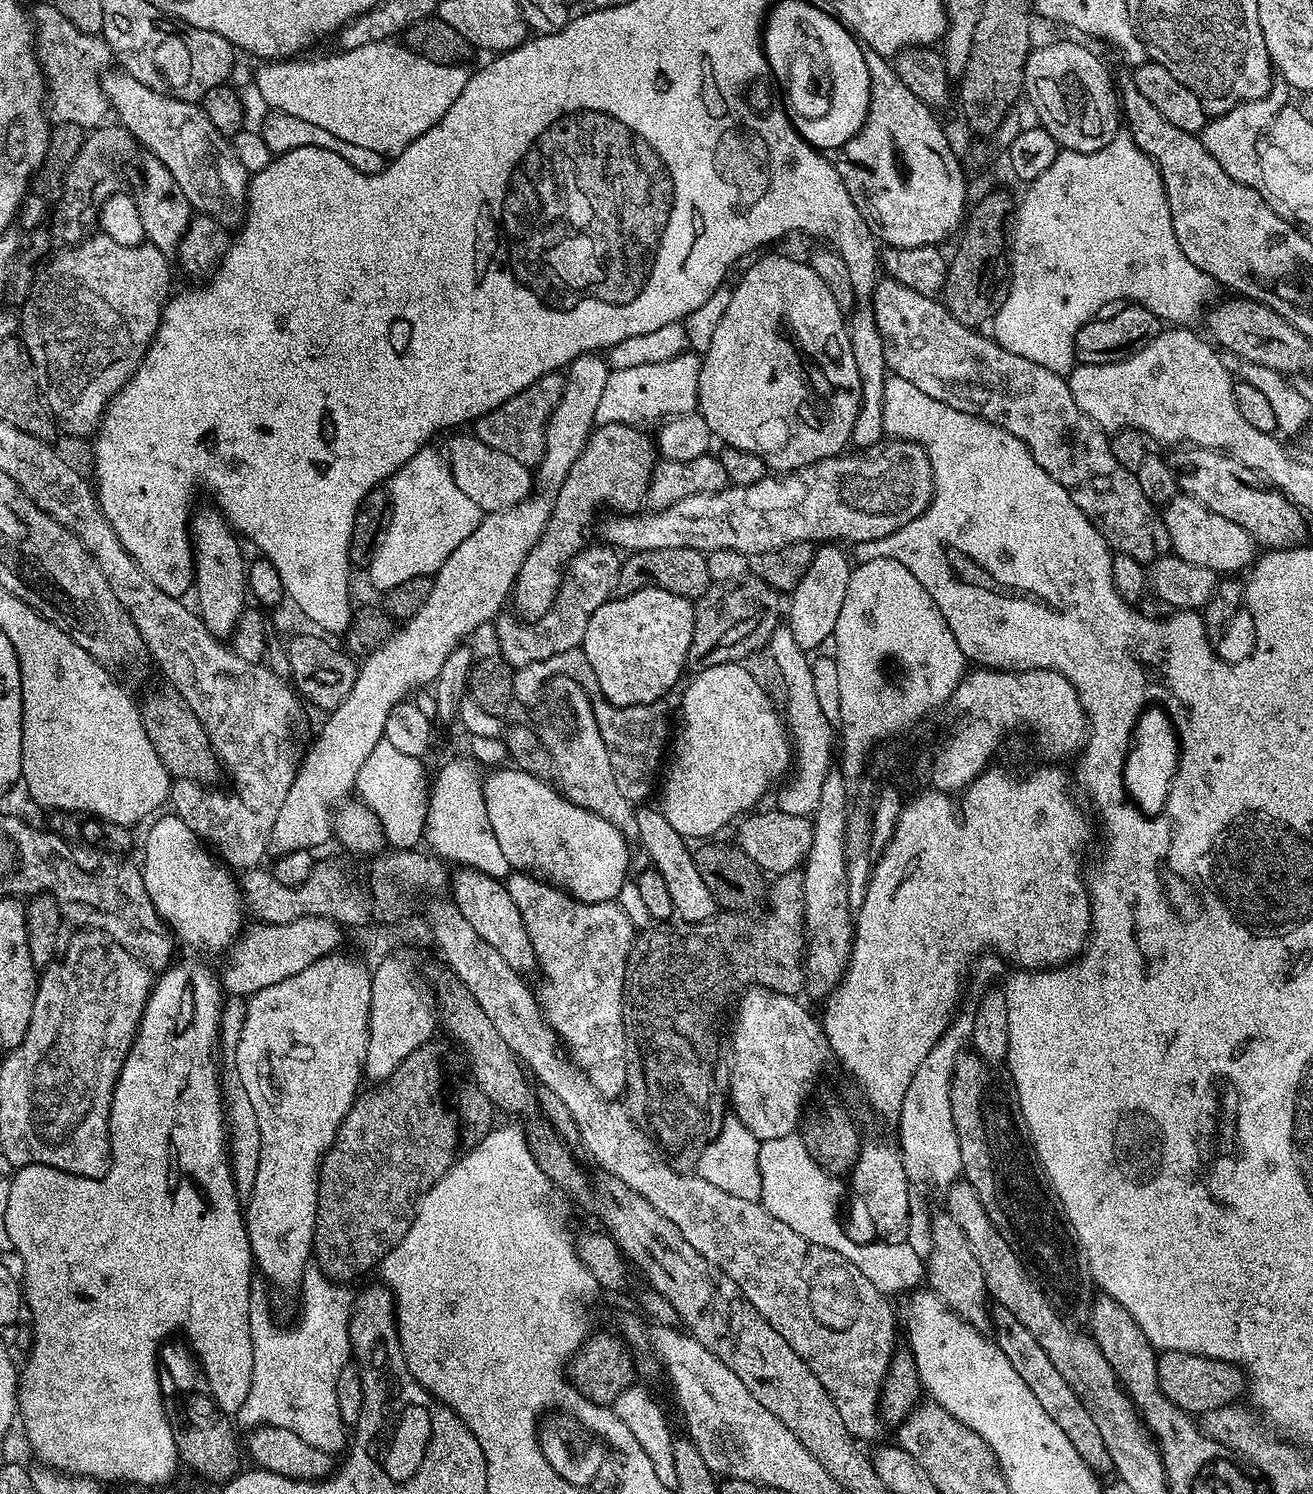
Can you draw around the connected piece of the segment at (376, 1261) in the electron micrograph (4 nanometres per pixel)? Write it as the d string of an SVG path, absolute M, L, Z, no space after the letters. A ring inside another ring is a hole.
M433 1038L428 1043L418 1046L418 1050L411 1052L386 1079L379 1081L373 1087L376 1088L373 1092L368 1092L365 1096L364 1093L357 1095L352 1104L352 1109L348 1111L346 1118L342 1118L334 1142L328 1147L324 1159L320 1162L316 1233L312 1239L312 1254L315 1263L320 1263L317 1264L319 1271L323 1272L329 1280L348 1282L344 1280L352 1280L355 1276L370 1271L371 1268L372 1271L379 1269L380 1263L387 1258L390 1250L394 1250L394 1246L398 1246L398 1242L402 1242L402 1238L406 1238L406 1230L410 1230L410 1226L416 1217L416 1206L420 1203L420 1197L430 1191L456 1165L456 1161L460 1159L465 1150L471 1148L480 1137L487 1136L494 1127L492 1103L486 1098L486 1094L482 1094L482 1090L476 1087L471 1075L466 1071L466 1064L461 1053L455 1047L452 1047L452 1049L447 1048L444 1044L439 1044L438 1040Z

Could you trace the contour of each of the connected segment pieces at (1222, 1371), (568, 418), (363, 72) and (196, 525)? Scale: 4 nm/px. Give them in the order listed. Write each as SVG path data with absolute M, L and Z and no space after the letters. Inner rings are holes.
M1161 1351L1156 1361L1158 1384L1162 1386L1162 1394L1166 1394L1166 1398L1170 1398L1174 1406L1189 1414L1203 1414L1231 1405L1235 1401L1232 1399L1246 1388L1245 1373L1222 1360L1211 1360L1189 1352Z
M585 354L572 361L566 369L568 381L564 384L564 393L560 396L560 401L556 404L556 409L552 412L552 417L547 417L546 427L542 432L542 448L543 452L538 461L540 467L540 476L538 472L538 480L545 484L549 490L555 490L560 487L561 482L566 478L566 474L570 474L570 466L574 466L574 462L582 454L582 450L586 446L588 437L594 431L594 410L598 410L598 402L602 399L602 390L606 390L606 382L608 381L608 373L610 365L603 355Z
M387 39L376 41L370 45L358 46L357 49L340 50L337 53L337 56L328 56L325 60L285 58L279 62L261 63L262 66L254 77L254 83L266 98L271 111L262 122L258 140L260 144L268 146L272 153L279 154L298 150L302 146L318 146L322 150L334 150L334 154L338 154L338 158L346 158L346 162L350 162L350 166L354 166L354 170L358 170L362 174L378 174L384 169L386 158L397 156L402 150L406 150L406 146L410 146L410 142L419 140L422 134L426 134L426 130L430 130L430 126L434 126L441 120L446 114L446 110L450 110L450 106L454 106L454 98L458 98L458 94L462 94L470 75L467 67L458 64L435 64L427 60L425 56L414 54L409 48L405 48L403 43L389 42Z
M209 506L195 513L190 520L190 532L194 537L194 593L200 621L218 638L228 638L236 631L236 624L240 621L246 607L246 559L240 553L241 541L231 524L215 507Z

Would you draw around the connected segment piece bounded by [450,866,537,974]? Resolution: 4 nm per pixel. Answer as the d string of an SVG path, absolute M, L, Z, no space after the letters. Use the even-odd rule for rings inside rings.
M460 866L455 871L450 876L451 903L466 922L474 926L478 938L490 942L490 946L494 946L494 950L498 950L498 954L502 954L502 958L506 958L508 965L517 972L526 974L531 967L533 969L537 965L536 955L526 934L522 914L518 914L518 906L514 906L507 887L497 877L487 876L477 868Z

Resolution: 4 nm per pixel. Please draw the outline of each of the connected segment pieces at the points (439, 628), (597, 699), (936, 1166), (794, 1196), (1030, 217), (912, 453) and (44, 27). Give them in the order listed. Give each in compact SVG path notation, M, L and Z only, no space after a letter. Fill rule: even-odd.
M539 492L516 507L507 508L505 512L487 513L474 534L470 534L470 538L466 538L466 542L462 542L462 546L458 546L458 550L454 550L454 554L450 554L450 558L446 558L444 565L434 573L432 589L426 602L422 602L416 613L389 635L382 647L375 648L363 657L350 694L346 694L342 703L327 713L328 721L325 722L320 737L313 742L304 764L302 760L296 771L292 788L282 802L282 810L278 810L278 818L272 827L271 836L268 837L269 853L297 852L303 848L312 850L315 849L315 844L324 844L328 839L333 839L334 809L348 796L348 791L351 793L355 789L356 779L366 758L370 758L370 754L374 754L374 746L385 739L384 727L391 708L400 701L407 701L417 690L431 685L438 670L442 670L446 658L450 658L452 651L465 643L464 636L478 631L487 620L488 623L495 621L504 599L507 601L511 597L518 570L522 570L522 562L526 562L526 554L530 554L546 522L552 516L553 493Z
M583 647L571 648L562 654L554 654L544 662L530 662L515 669L513 674L515 703L517 705L534 703L536 684L543 685L550 674L574 678L574 682L578 682L582 690L586 690L586 694L592 700L594 718L598 722L602 742L606 742L606 750L610 754L610 766L614 766L614 782L618 782L618 790L630 801L647 801L644 799L647 798L648 791L656 780L656 771L659 770L660 759L664 756L664 743L668 740L668 712L663 708L665 705L657 702L625 708L614 706L602 694L602 686L598 686L594 666L590 666Z
M975 999L961 1005L949 1029L940 1036L938 1042L919 1063L907 1087L896 1127L900 1134L898 1150L903 1158L903 1168L906 1170L909 1183L932 1180L941 1188L947 1188L953 1181L959 1179L963 1171L961 1144L958 1142L953 1111L950 1108L950 1088L956 1060L967 1045L966 1036L970 1036L974 1030L978 1005Z
M793 1132L782 1138L761 1142L758 1160L761 1204L804 1240L828 1248L843 1257L847 1263L857 1266L884 1295L894 1296L902 1288L916 1288L923 1283L926 1276L925 1261L904 1240L892 1244L881 1240L860 1244L850 1240L841 1217L838 1218L840 1182L818 1166L806 1150L801 1135Z
M1141 145L1136 147L1136 190L1126 190L1126 192L1116 192L1116 190L1080 190L1080 174L1064 174L1064 164L1058 164L1056 161L1050 165L1037 179L1031 181L1027 187L1028 192L1025 194L1016 216L1014 226L1014 236L1010 238L1010 250L1012 254L1010 262L1012 264L1012 276L1008 294L1001 304L994 322L996 328L1005 338L1002 338L1004 346L1020 356L1024 356L1028 361L1038 362L1039 365L1046 366L1047 369L1054 369L1059 372L1071 371L1075 365L1074 346L1079 337L1080 328L1088 323L1097 315L1099 308L1108 302L1121 300L1124 302L1133 302L1144 306L1157 319L1168 320L1167 323L1184 326L1192 324L1200 314L1202 306L1208 300L1208 291L1214 283L1213 277L1200 267L1190 262L1188 256L1184 254L1179 240L1177 239L1176 230L1168 218L1168 208L1164 204L1164 196L1158 186L1158 178L1154 168L1150 166L1145 151Z
M892 438L883 446L865 448L863 450L848 450L839 456L831 456L825 460L819 460L816 464L807 464L805 468L800 468L797 472L769 474L765 476L763 480L759 480L757 484L751 484L745 488L729 486L723 488L721 492L694 494L690 498L682 498L678 502L674 502L668 508L647 510L648 512L642 513L641 516L612 516L604 524L605 537L603 536L603 539L617 549L631 550L632 552L649 552L650 550L658 550L659 548L696 548L705 554L722 548L729 548L730 550L745 552L747 554L754 554L754 552L756 552L755 554L763 554L775 548L781 548L787 544L802 542L803 540L811 540L813 542L844 542L840 540L852 540L851 542L861 544L867 540L877 540L883 536L888 536L891 532L897 532L902 526L906 526L906 522L910 522L914 518L921 516L932 500L933 491L934 477L932 475L932 464L928 461L928 453L924 451L924 448L921 447L920 444L913 444L906 440Z
M52 2L36 4L30 8L30 20L34 25L36 59L44 73L46 115L49 121L53 125L74 122L85 130L99 125L103 121L100 119L110 112L110 105L100 88L98 75L105 67L104 59L110 56L108 45L100 36L91 36L71 25L67 18L58 14L56 5Z

